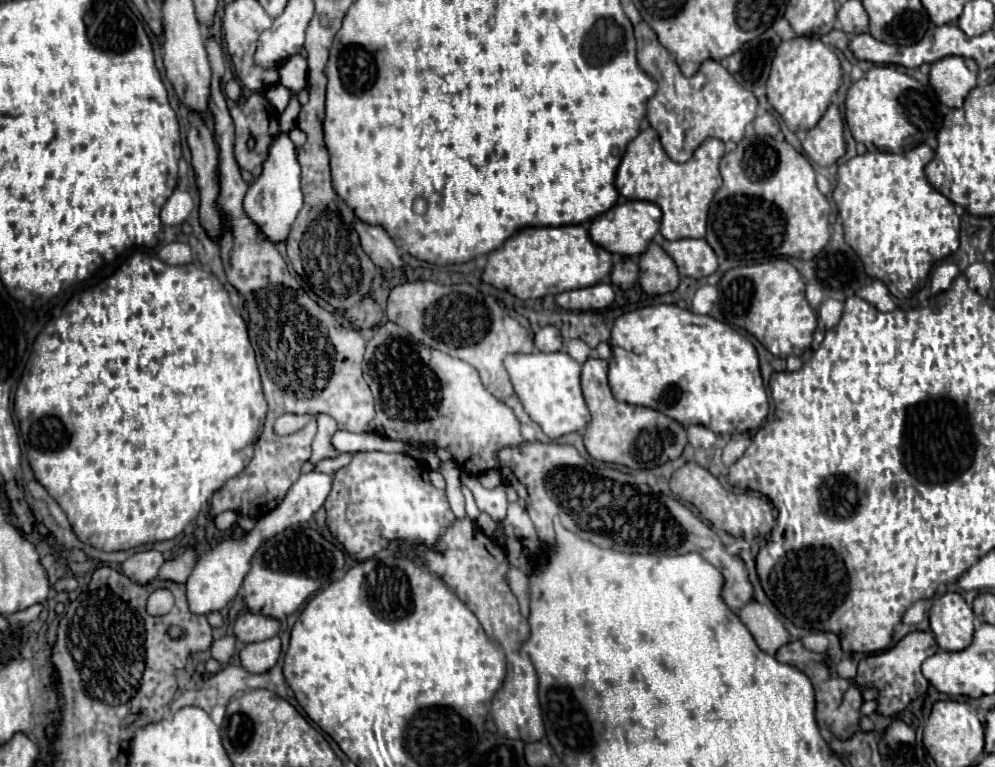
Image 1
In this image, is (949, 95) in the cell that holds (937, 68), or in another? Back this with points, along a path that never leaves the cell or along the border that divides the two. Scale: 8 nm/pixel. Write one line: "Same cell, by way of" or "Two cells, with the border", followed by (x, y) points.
Same cell, by way of (948, 80)

